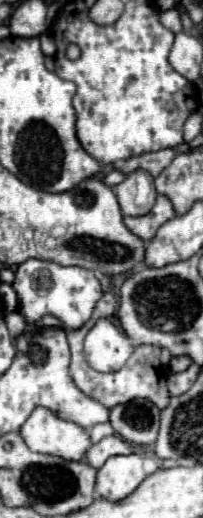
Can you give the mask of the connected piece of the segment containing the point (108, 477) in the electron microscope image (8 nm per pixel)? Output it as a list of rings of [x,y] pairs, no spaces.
[[[118,455],[110,457],[102,469],[98,469],[96,493],[108,501],[120,501],[134,493],[146,479],[142,469],[142,455]]]

